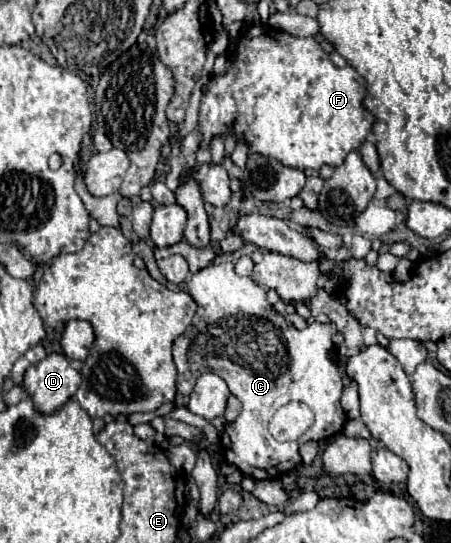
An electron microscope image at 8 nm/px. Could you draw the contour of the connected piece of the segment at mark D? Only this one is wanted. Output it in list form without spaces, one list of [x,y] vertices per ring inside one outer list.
[[[50,354],[42,362],[30,364],[22,384],[38,412],[54,414],[76,394],[80,380],[64,354]]]

